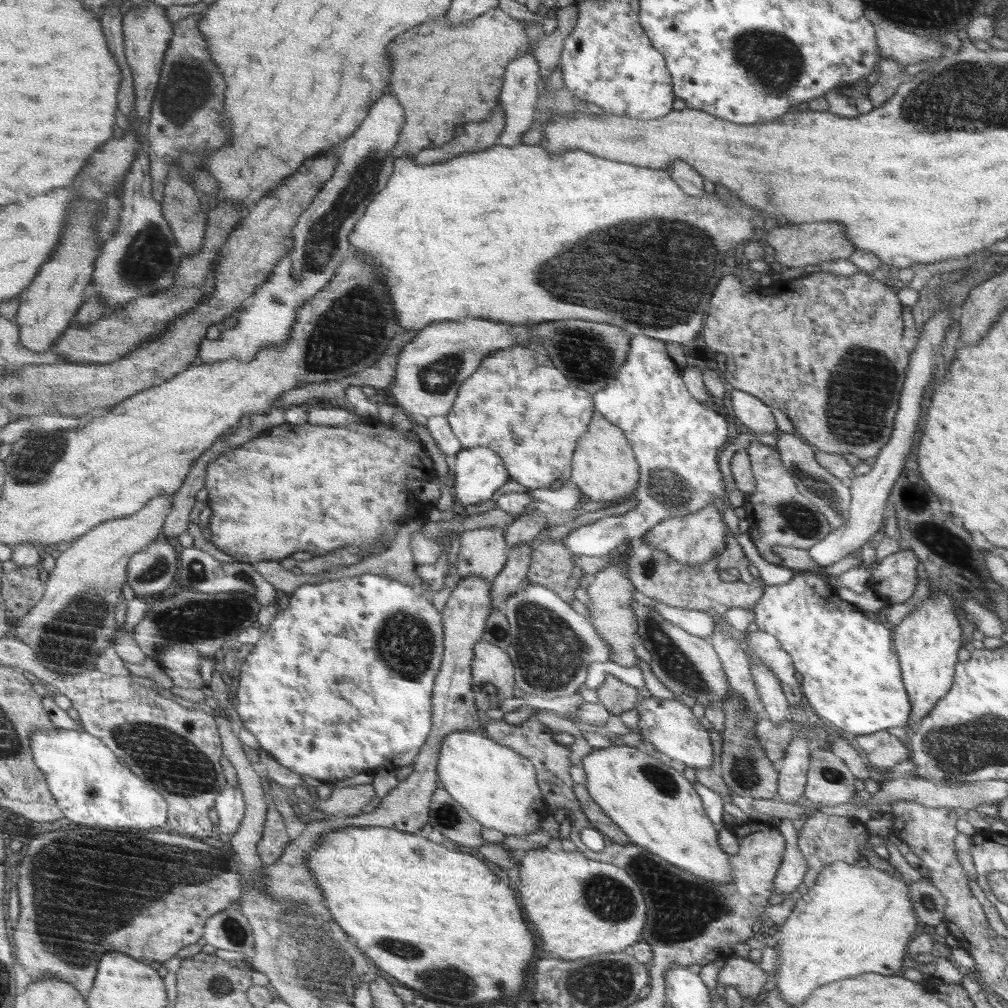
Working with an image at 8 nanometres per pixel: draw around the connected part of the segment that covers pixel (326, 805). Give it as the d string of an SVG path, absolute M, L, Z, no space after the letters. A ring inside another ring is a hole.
M372 784L334 788L330 797L317 802L318 809L328 816L354 816L362 812L375 795Z

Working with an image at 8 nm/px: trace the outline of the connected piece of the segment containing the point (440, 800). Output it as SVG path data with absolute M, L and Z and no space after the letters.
M443 788L434 792L429 814L430 826L440 830L448 843L468 848L477 848L485 843L480 834L482 824L470 816Z

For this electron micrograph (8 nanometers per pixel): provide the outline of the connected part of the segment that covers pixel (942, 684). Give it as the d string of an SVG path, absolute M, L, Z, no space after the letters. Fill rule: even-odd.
M932 589L928 599L922 601L918 609L914 609L894 628L894 642L902 666L903 685L911 700L909 719L904 726L910 733L953 686L954 666L958 662L956 654L962 648L962 629L956 606L949 595L938 591L936 596L936 593Z

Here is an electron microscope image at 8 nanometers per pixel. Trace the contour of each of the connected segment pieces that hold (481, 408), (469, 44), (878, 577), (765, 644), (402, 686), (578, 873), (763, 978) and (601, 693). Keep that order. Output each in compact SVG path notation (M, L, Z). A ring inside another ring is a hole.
M514 345L490 353L481 365L461 384L453 409L445 417L463 448L490 447L508 468L510 478L529 490L548 488L556 480L568 481L572 477L573 454L580 436L592 420L592 396L588 396L566 370L554 368L554 358L540 356L528 347Z
M494 8L457 26L445 22L445 16L431 20L402 33L389 46L391 73L389 90L398 99L405 111L405 126L400 132L400 140L389 155L395 159L409 156L414 161L422 150L444 146L454 138L454 126L478 122L486 118L498 104L505 77L506 65L514 59L532 52L528 42L528 32L522 28L523 22L512 20L499 8Z
M900 550L877 563L868 588L878 592L886 606L906 602L918 584L917 556L912 551Z
M758 629L756 632L747 632L747 642L749 650L759 658L759 662L769 666L770 671L778 677L789 706L802 707L804 697L801 685L795 678L796 665L793 657L781 647L779 640Z
M361 574L354 578L328 580L326 582L321 582L320 584L304 584L299 586L294 592L288 594L288 597L290 599L288 609L279 609L279 613L269 624L268 630L262 632L261 639L255 644L252 652L246 655L244 664L241 666L242 669L240 672L239 689L237 693L237 710L243 725L246 726L254 736L256 736L256 740L258 740L258 744L260 744L261 748L264 748L266 752L270 753L273 758L282 764L282 766L286 766L286 768L289 768L300 775L306 774L317 778L318 780L331 782L342 780L344 778L352 778L361 772L370 772L370 768L384 768L385 771L395 772L398 766L403 766L404 768L411 767L414 756L416 756L418 752L421 752L420 746L425 744L429 738L428 732L430 732L430 726L433 726L433 718L430 718L430 716L433 716L433 706L430 706L430 694L433 694L432 684L434 684L436 672L440 671L442 650L444 650L444 646L442 646L442 620L440 620L440 614L434 610L434 606L432 606L430 602L424 600L424 597L426 597L424 594L413 590L412 585L402 584L398 581L377 574Z
M537 848L522 852L519 868L518 893L522 909L526 911L526 918L530 918L530 926L534 926L540 936L542 950L552 954L552 957L578 960L602 953L622 952L640 940L638 934L646 922L646 904L638 886L622 867L586 858L578 850L551 852L547 848Z
M735 955L724 962L717 981L734 986L742 997L756 998L763 992L762 986L767 983L767 976L759 965L749 958Z
M613 675L604 676L604 683L597 689L597 695L611 714L622 714L635 708L637 702L643 699L642 689L634 688Z

